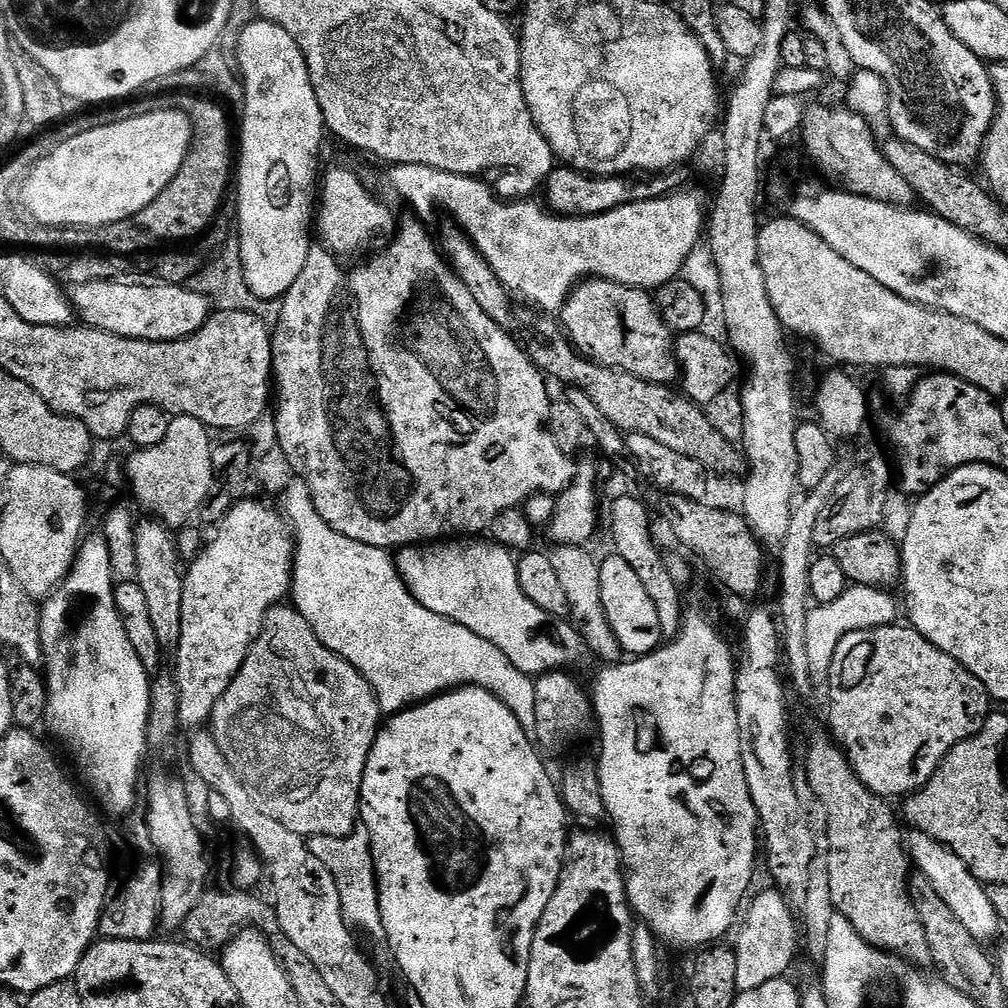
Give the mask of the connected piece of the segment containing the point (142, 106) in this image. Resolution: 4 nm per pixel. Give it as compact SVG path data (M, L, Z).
M170 92L167 94L149 95L148 100L128 98L123 102L112 102L107 106L92 106L81 116L73 115L59 125L61 137L77 136L86 130L94 130L103 124L113 124L116 116L125 116L128 120L147 112L161 112L167 108L176 108L187 112L192 120L192 145L188 147L186 158L174 174L174 178L140 211L138 223L149 237L157 236L160 240L188 240L208 228L208 223L216 216L220 203L224 200L224 191L228 188L228 179L234 176L234 128L228 125L228 116L224 108L215 99L204 94L185 94Z

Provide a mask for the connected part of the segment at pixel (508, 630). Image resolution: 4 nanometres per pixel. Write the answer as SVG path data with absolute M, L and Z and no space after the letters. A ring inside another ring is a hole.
M449 538L443 542L409 544L399 549L394 559L404 585L418 603L426 606L426 610L458 622L466 626L466 630L474 630L474 634L498 646L498 650L502 650L502 654L506 654L506 658L528 676L535 678L549 670L567 669L571 656L585 655L584 639L567 619L553 618L526 598L522 586L518 586L517 557L501 544L494 544L488 538Z

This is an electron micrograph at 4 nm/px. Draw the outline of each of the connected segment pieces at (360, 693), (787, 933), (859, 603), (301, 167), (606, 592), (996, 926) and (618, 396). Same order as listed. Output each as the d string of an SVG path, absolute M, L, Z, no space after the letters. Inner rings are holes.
M284 607L269 608L264 619L264 628L260 631L260 637L256 639L252 651L242 662L238 674L230 682L226 694L222 694L222 698L218 698L218 702L214 706L210 731L218 742L222 754L226 754L226 762L230 762L234 774L238 774L238 778L244 783L246 790L250 790L250 798L254 798L258 810L270 814L270 818L274 818L274 822L282 822L282 826L294 830L294 834L305 838L349 836L358 827L362 778L366 770L366 762L370 758L370 750L376 741L376 734L382 727L382 713L378 706L378 698L374 694L370 682L366 682L366 678L362 678L362 674L358 674L358 670L354 670L354 666L350 666L350 662L346 662L341 656L334 654L326 646L322 646L322 642L318 642L314 630L310 630L310 622L306 622L306 618L302 618L302 614L296 611L295 607Z
M771 890L764 892L761 896L753 895L746 911L742 916L742 923L735 933L736 957L738 958L738 982L736 983L737 993L746 990L758 990L758 986L764 985L771 980L779 980L787 977L788 967L796 956L798 950L798 920L792 917L793 905L789 903L783 892ZM745 915L745 916L744 916ZM744 920L744 925L743 924Z
M849 586L845 588L842 598L813 607L809 611L806 622L806 645L813 677L827 677L830 662L834 658L834 650L838 650L838 642L842 642L846 634L867 628L884 628L887 624L897 623L898 600L897 597L895 600L892 594L891 591L882 588Z
M253 19L253 24L248 24L240 32L240 64L238 60L238 72L242 77L242 101L244 100L244 125L238 128L238 180L240 176L240 189L236 192L236 216L240 219L240 253L242 254L242 266L246 274L246 282L254 294L263 300L280 300L294 286L298 274L302 274L302 266L306 266L306 254L314 247L314 236L308 231L314 228L314 197L318 192L318 172L316 176L316 163L320 160L320 143L326 137L324 115L318 106L318 98L314 94L314 86L310 82L310 74L306 66L306 58L302 50L298 50L298 42L269 20Z
M609 554L600 560L600 581L602 606L606 610L606 618L610 618L610 630L614 630L614 638L618 638L621 653L635 658L649 656L655 652L662 643L658 626L658 609L646 594L638 573L622 557Z
M915 830L907 833L906 847L909 861L915 867L916 864L920 867L917 868L919 875L930 878L930 886L934 886L938 898L942 898L942 902L950 906L958 922L962 922L962 926L966 926L966 930L970 930L970 934L974 934L976 940L989 942L988 940L994 939L1002 931L1000 919L998 914L994 914L994 905L990 902L986 885L971 873L966 861L963 861L954 850L948 849L929 834Z
M553 317L539 318L536 330L540 334L535 336L535 345L529 347L528 353L536 367L549 379L556 379L565 387L582 389L596 403L604 420L623 433L649 436L674 452L711 468L722 472L740 472L747 477L748 460L743 449L739 445L734 446L712 424L701 405L696 405L679 391L674 392L669 385L638 379L629 372L603 367L586 359L572 347L571 341L564 335L563 327Z

